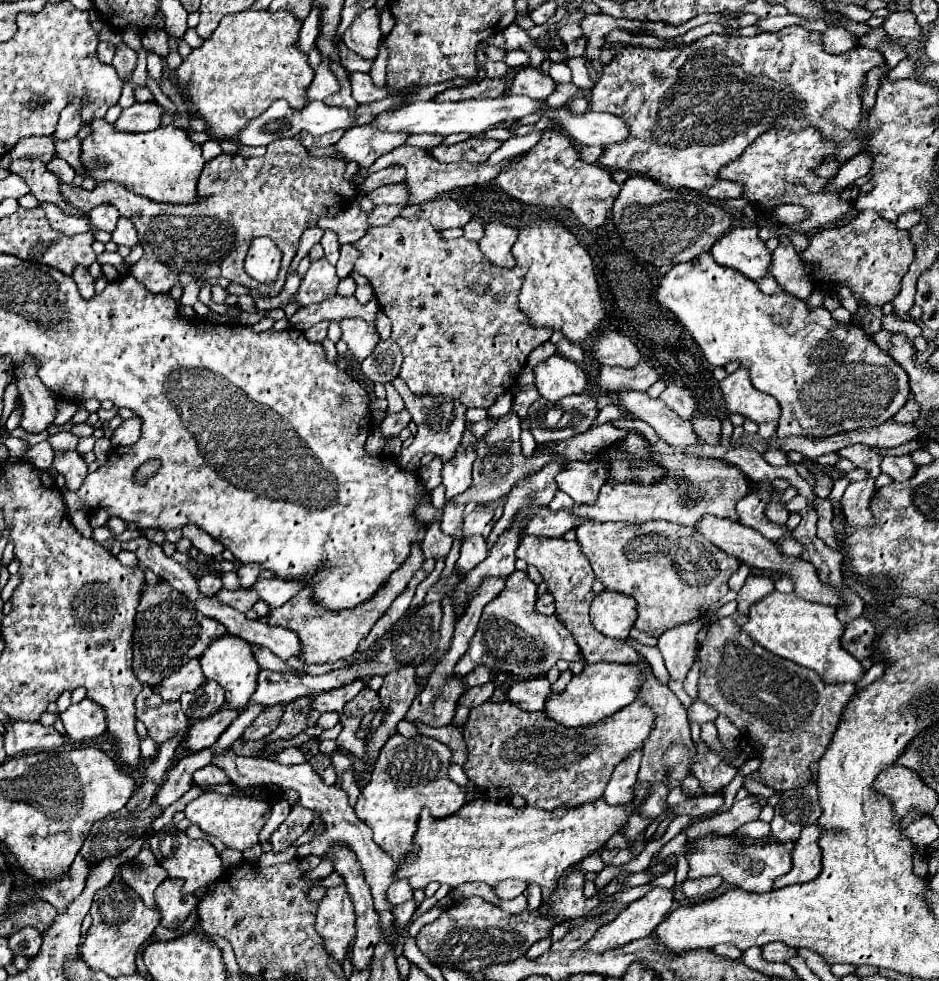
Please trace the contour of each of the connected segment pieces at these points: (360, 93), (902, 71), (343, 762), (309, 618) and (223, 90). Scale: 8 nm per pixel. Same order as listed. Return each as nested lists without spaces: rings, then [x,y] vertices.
[[[362,72],[350,74],[350,84],[352,84],[352,96],[358,104],[370,104],[374,100],[382,100],[392,94],[388,86],[382,86],[382,88],[376,86],[370,74],[362,74]]]
[[[906,58],[906,60],[902,60],[896,68],[892,68],[892,70],[888,72],[888,80],[912,78],[912,76],[914,76],[914,72],[916,72],[916,62],[914,62],[914,60],[910,60],[910,58]]]
[[[334,752],[332,754],[331,759],[332,759],[332,765],[334,766],[336,775],[337,775],[337,780],[336,780],[335,786],[337,788],[341,788],[340,774],[343,771],[345,771],[346,769],[348,769],[349,767],[351,767],[353,765],[353,763],[352,763],[351,759],[349,759],[345,755],[342,755],[338,752]]]
[[[412,546],[412,554],[408,556],[408,560],[388,578],[388,582],[384,584],[384,588],[380,588],[380,592],[368,600],[366,604],[360,604],[352,610],[342,610],[342,612],[328,612],[320,606],[314,604],[312,600],[312,592],[308,592],[308,588],[302,588],[296,596],[292,596],[292,600],[288,600],[286,604],[282,604],[280,608],[274,608],[268,616],[266,616],[266,622],[272,624],[272,626],[282,626],[282,628],[288,628],[292,632],[296,632],[296,636],[300,638],[302,642],[302,652],[300,652],[300,660],[304,664],[332,664],[336,660],[342,660],[342,658],[350,658],[360,640],[368,636],[368,632],[372,630],[372,626],[376,624],[376,620],[390,608],[392,600],[408,586],[410,578],[422,568],[422,562],[424,562],[424,556],[422,556],[422,550],[420,546]]]
[[[292,8],[278,12],[244,10],[224,16],[212,38],[184,58],[184,64],[176,70],[176,82],[188,88],[190,102],[206,120],[210,136],[236,138],[242,126],[280,98],[288,100],[292,108],[308,104],[306,90],[314,70],[308,64],[308,56],[296,48],[300,26],[302,20],[292,14]]]

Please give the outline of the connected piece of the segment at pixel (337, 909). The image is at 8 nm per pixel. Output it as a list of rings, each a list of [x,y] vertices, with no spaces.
[[[344,884],[328,888],[326,896],[320,900],[316,912],[316,932],[320,932],[326,950],[338,962],[342,962],[348,956],[350,944],[356,934],[356,926],[354,926],[352,900]]]

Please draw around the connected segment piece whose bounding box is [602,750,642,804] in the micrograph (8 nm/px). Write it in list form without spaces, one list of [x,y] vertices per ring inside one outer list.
[[[636,750],[628,756],[628,760],[622,760],[616,770],[612,772],[612,778],[604,790],[604,800],[608,804],[626,804],[634,798],[632,786],[636,784],[638,778],[638,766],[640,766],[642,752]]]

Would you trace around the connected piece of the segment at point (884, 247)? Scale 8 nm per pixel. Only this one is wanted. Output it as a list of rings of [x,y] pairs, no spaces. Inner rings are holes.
[[[874,210],[858,212],[846,226],[826,228],[810,236],[810,246],[800,254],[802,260],[814,264],[816,284],[846,284],[858,300],[866,300],[870,310],[860,308],[862,328],[868,336],[880,330],[882,304],[892,302],[896,292],[900,292],[900,280],[908,272],[914,260],[914,244],[910,242],[908,230],[898,230],[894,222],[884,220]]]

